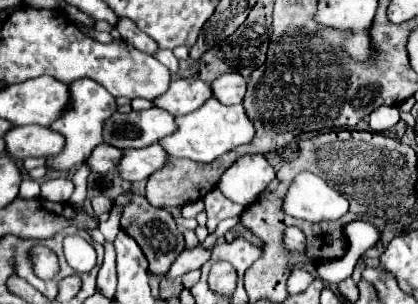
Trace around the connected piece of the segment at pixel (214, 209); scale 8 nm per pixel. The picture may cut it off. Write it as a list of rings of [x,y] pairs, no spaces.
[[[219,188],[211,190],[211,192],[203,198],[203,202],[205,202],[207,218],[209,218],[209,220],[207,220],[207,230],[209,230],[209,234],[215,232],[215,228],[217,228],[217,224],[219,224],[221,220],[231,218],[231,216],[237,216],[239,212],[243,212],[243,206],[227,200],[227,198],[219,192]]]

